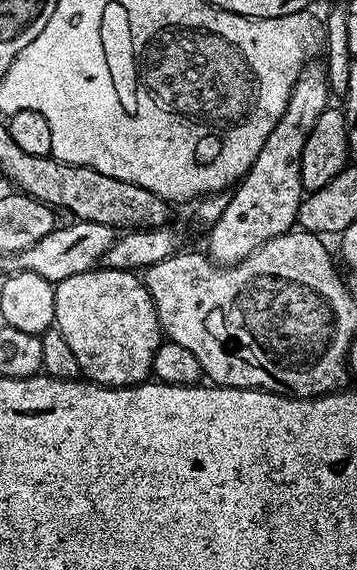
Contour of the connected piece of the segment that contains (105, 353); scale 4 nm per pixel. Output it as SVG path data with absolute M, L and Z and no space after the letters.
M93 268L55 283L55 288L55 329L66 336L66 344L70 344L74 351L80 373L87 381L97 382L100 386L137 386L139 382L149 381L154 356L162 341L162 331L152 297L139 273Z

